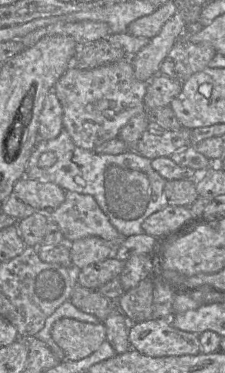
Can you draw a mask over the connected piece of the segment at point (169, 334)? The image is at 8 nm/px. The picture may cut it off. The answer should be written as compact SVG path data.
M158 318L136 322L128 333L132 349L150 357L200 354L198 335L173 327L168 319Z

